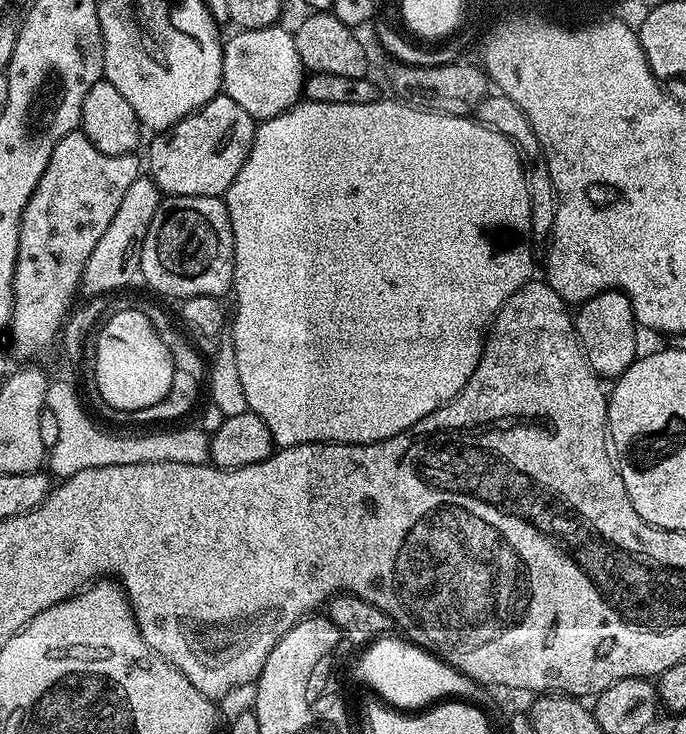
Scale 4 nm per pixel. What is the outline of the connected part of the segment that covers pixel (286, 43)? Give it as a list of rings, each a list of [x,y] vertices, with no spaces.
[[[275,24],[270,27],[263,27],[262,30],[244,30],[239,29],[223,43],[223,82],[221,89],[223,93],[234,99],[238,106],[250,114],[253,120],[269,120],[284,112],[293,105],[299,103],[303,95],[304,78],[306,69],[301,62],[297,52],[295,35]]]

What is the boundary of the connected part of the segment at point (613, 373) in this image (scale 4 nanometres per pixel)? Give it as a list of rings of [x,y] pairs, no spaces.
[[[600,292],[594,298],[579,305],[574,316],[576,335],[584,345],[584,353],[590,366],[601,378],[621,376],[638,359],[636,352],[636,316],[630,306],[630,298],[624,292]]]

